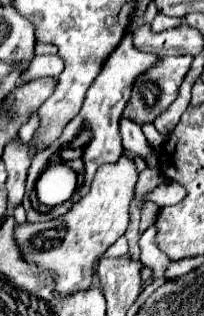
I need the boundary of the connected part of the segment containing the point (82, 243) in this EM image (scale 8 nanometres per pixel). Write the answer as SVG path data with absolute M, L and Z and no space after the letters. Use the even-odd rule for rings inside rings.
M122 153L116 163L98 167L90 191L74 203L66 215L44 223L16 225L16 241L24 251L24 257L54 273L58 293L88 289L92 285L94 263L128 227L128 207L134 197L136 181L138 169L134 159L128 153Z

